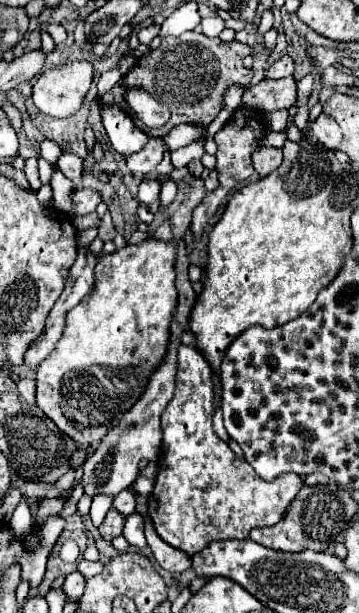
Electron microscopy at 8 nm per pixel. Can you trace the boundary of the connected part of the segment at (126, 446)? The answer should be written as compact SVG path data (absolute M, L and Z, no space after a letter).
M172 338L168 346L168 356L160 364L160 370L156 370L148 382L148 390L142 394L142 398L128 410L120 424L114 426L106 438L100 442L96 452L86 460L84 466L84 492L90 496L96 494L108 494L116 496L120 490L128 488L140 474L138 462L142 458L156 460L160 458L160 442L162 442L162 430L160 430L160 414L170 402L174 394L174 376L176 376L176 350L180 346L180 340Z

